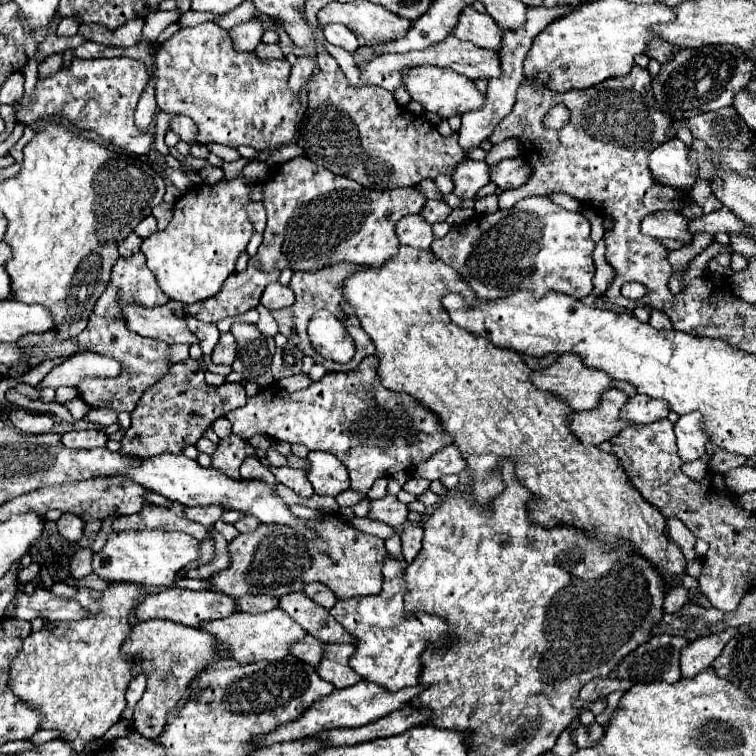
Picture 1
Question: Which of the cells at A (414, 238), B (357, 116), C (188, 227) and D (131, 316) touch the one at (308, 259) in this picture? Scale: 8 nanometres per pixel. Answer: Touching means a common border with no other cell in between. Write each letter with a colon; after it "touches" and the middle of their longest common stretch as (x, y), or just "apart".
A: touches (398, 221)
B: touches (354, 179)
C: touches (212, 295)
D: touches (183, 311)

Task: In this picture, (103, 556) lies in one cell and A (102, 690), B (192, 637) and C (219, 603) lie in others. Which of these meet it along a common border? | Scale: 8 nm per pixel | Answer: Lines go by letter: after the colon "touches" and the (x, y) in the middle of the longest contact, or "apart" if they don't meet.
A: touches (128, 581)
B: apart
C: touches (164, 586)

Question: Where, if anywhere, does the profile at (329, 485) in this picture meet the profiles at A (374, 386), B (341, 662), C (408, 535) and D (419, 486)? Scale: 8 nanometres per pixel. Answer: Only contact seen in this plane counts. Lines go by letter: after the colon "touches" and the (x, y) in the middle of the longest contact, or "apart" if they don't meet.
A: touches (337, 459)
B: apart
C: apart
D: apart

